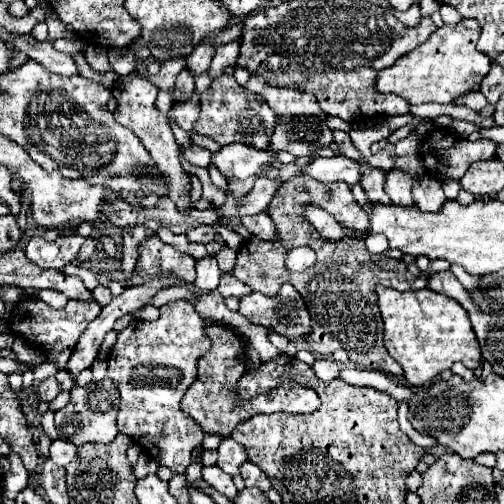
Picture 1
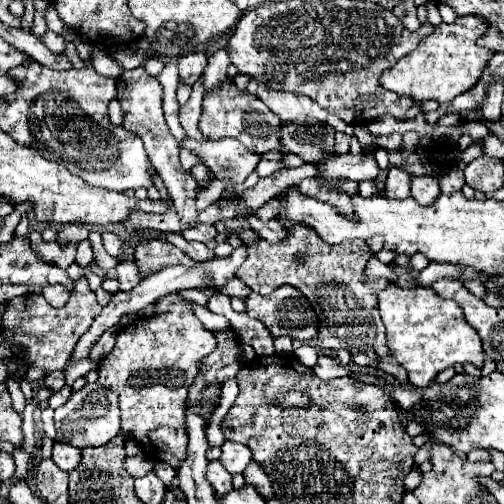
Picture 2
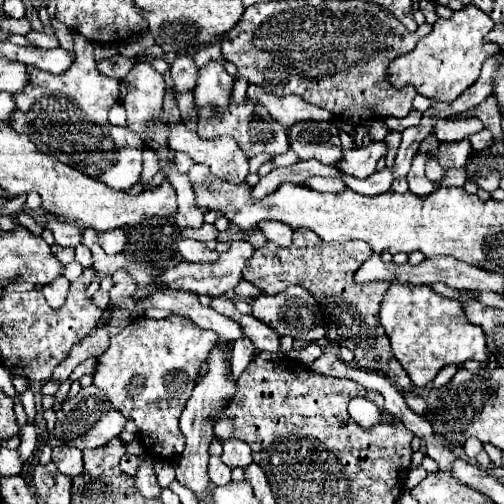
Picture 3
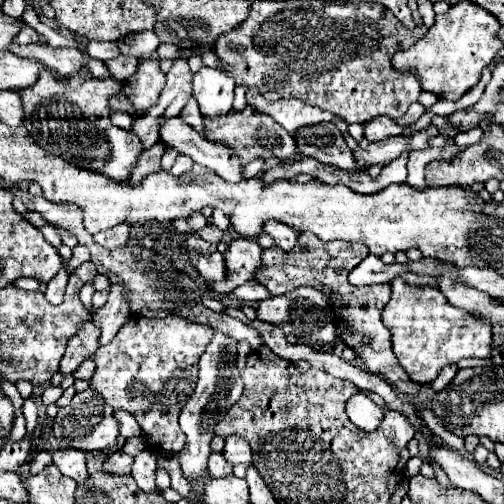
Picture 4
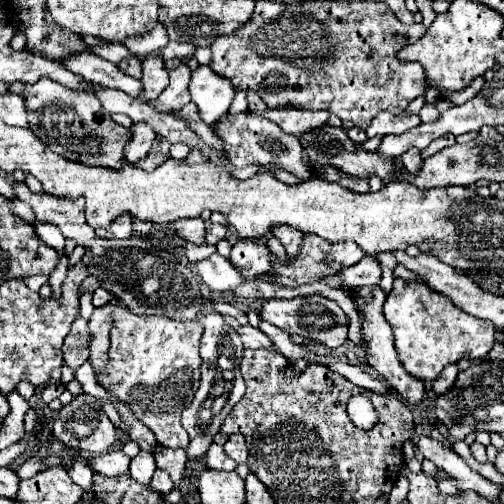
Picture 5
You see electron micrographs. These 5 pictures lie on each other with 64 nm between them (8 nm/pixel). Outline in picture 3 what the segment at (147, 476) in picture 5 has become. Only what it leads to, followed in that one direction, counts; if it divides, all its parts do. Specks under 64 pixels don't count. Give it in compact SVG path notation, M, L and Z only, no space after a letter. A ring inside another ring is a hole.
M144 458L142 466L138 468L138 474L134 478L136 478L136 488L140 490L142 496L146 496L146 498L158 498L160 496L162 488L156 480L156 474L152 468L152 458Z

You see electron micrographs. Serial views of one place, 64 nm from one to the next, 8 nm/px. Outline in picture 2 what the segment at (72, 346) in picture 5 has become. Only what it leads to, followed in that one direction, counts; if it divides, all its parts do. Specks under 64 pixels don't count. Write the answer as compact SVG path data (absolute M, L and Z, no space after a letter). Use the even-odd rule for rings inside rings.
M104 332L102 336L100 336L100 340L98 340L98 344L92 348L92 352L90 352L90 358L94 360L94 362L100 362L112 348L114 348L114 344L116 344L116 334L114 332ZM58 370L58 372L50 372L46 378L44 378L44 388L52 390L52 392L58 392L64 388L64 370Z

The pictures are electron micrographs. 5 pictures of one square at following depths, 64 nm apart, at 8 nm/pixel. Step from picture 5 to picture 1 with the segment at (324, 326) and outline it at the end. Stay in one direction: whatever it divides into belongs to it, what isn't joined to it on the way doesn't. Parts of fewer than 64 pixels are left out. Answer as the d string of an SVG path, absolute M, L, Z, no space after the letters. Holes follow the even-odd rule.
M284 284L280 294L274 298L262 296L260 292L242 296L238 312L252 320L252 324L270 328L288 340L304 338L310 332L308 310L292 284Z

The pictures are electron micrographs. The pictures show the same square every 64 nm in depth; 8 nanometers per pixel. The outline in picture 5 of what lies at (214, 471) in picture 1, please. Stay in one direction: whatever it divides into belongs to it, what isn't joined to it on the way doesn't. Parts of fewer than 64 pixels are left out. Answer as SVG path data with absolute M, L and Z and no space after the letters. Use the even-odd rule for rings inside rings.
M212 444L208 454L206 454L206 466L212 468L212 470L234 470L236 468L236 462L234 460L228 460L228 456L224 454L222 446L218 444Z

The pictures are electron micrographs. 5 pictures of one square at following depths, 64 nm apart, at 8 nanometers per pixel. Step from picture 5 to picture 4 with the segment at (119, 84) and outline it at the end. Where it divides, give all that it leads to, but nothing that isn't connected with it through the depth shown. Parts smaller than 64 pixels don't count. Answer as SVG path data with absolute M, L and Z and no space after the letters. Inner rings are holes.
M10 44L8 50L22 58L32 58L46 66L52 72L62 76L80 70L82 66L82 52L78 48L52 48L52 46L38 46L38 44ZM88 58L88 70L96 76L96 78L110 78L108 74L108 68L104 66L102 60L96 60L96 58Z

